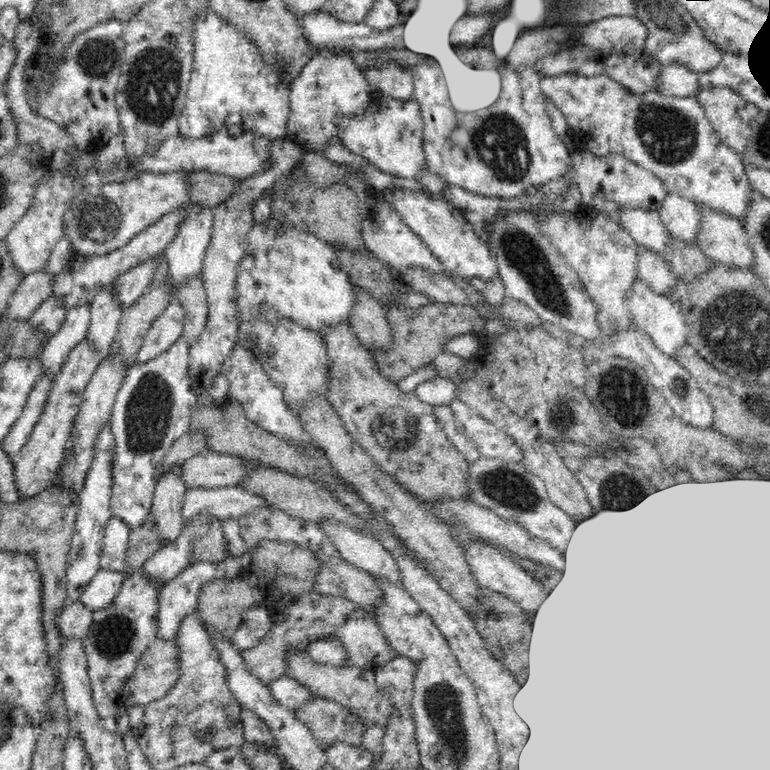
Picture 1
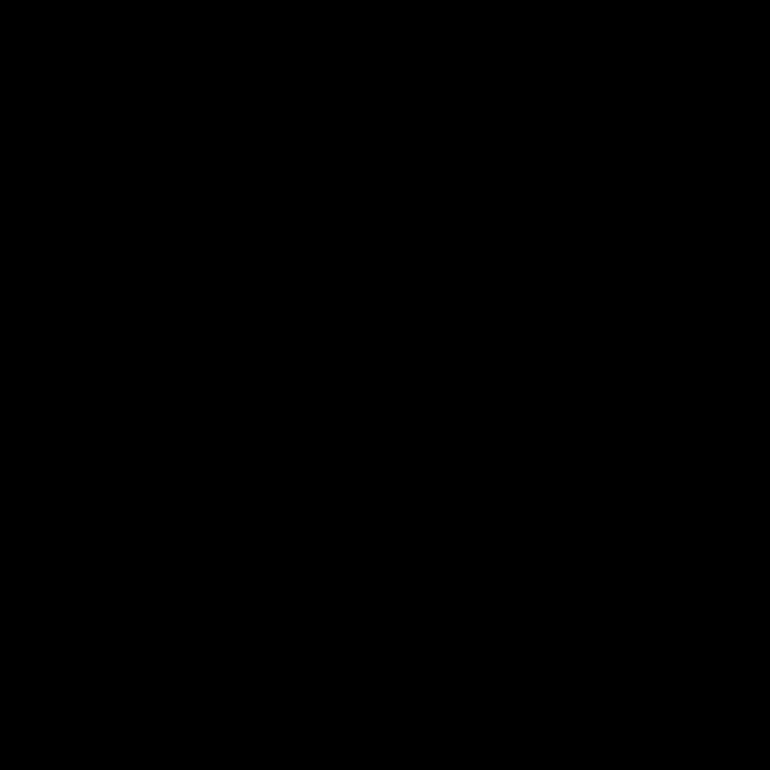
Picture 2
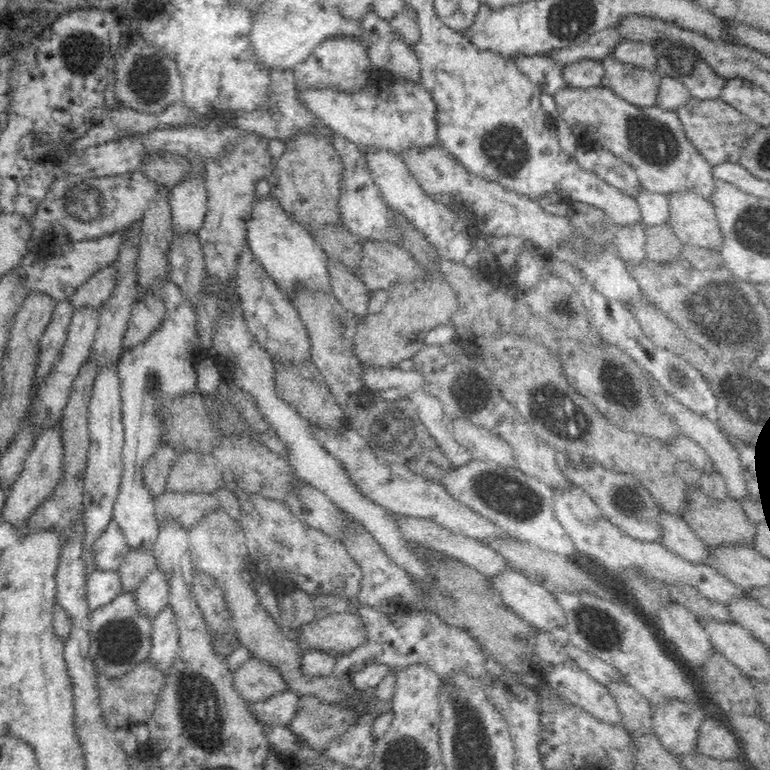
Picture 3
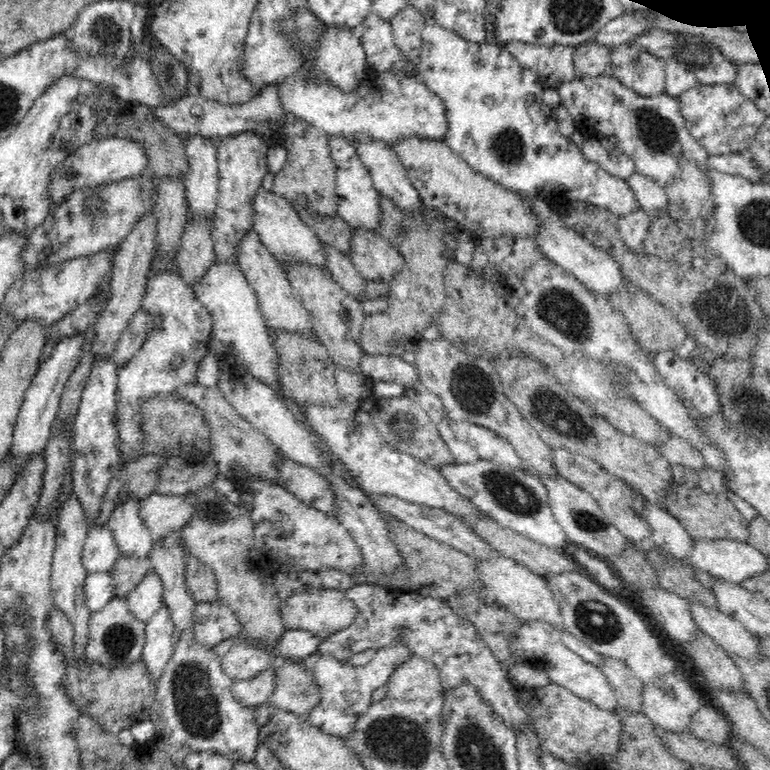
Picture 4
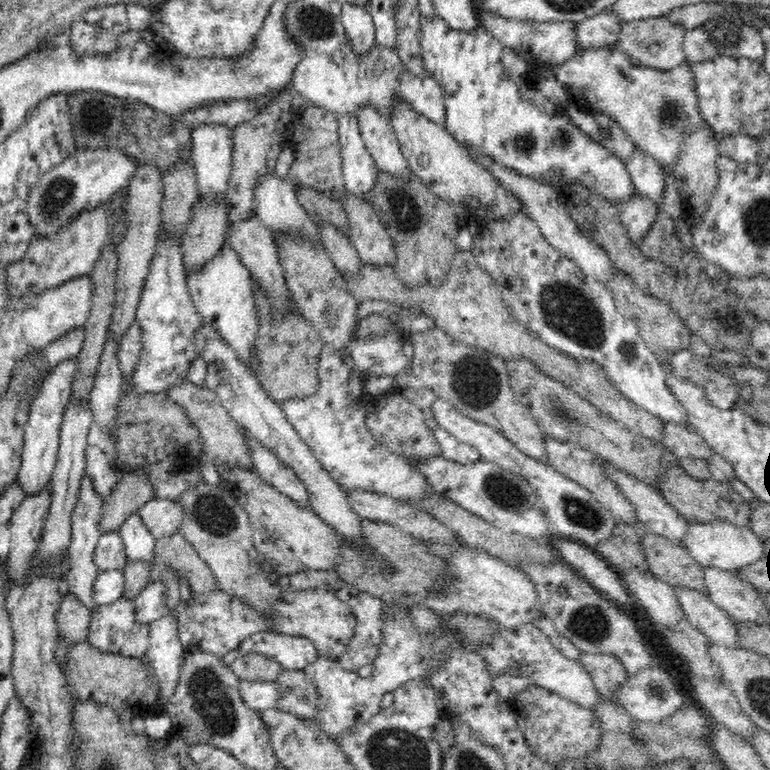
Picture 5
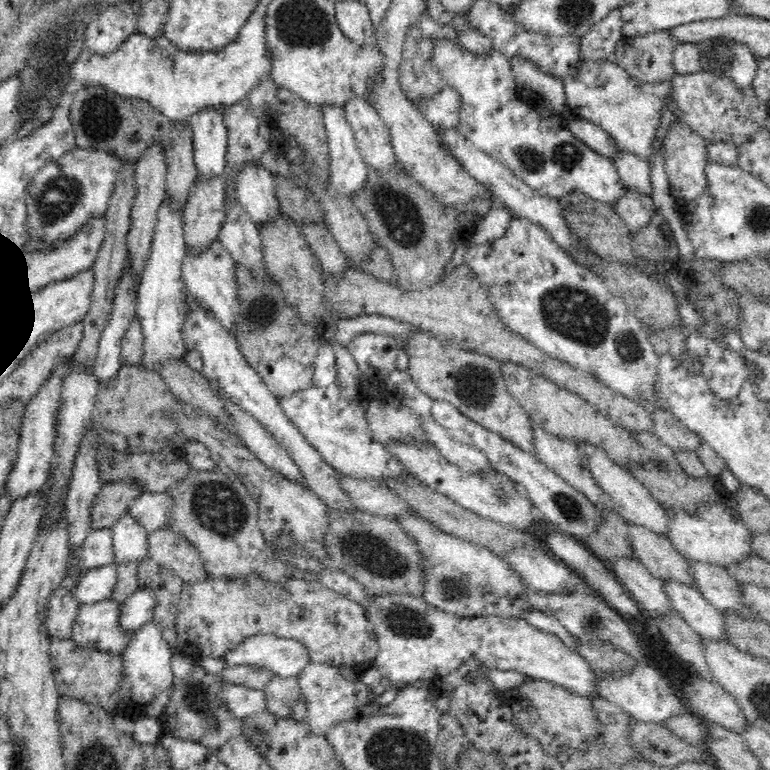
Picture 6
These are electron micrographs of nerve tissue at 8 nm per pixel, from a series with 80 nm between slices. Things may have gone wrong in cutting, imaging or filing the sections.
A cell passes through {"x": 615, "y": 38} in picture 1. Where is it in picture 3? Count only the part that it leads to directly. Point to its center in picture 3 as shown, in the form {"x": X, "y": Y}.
{"x": 642, "y": 55}

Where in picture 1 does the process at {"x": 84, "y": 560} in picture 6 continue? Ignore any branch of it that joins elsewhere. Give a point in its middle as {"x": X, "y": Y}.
{"x": 115, "y": 544}

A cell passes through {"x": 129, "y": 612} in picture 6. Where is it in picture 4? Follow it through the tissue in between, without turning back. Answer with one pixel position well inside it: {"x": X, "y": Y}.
{"x": 145, "y": 602}

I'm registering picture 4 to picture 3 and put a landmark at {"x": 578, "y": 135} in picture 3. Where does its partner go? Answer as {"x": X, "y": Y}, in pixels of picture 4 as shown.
{"x": 580, "y": 130}

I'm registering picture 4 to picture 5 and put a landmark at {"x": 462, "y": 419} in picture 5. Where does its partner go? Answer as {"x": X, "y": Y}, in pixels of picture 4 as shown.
{"x": 465, "y": 423}

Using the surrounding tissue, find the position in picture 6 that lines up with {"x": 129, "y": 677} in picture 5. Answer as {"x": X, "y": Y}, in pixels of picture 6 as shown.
{"x": 117, "y": 678}

